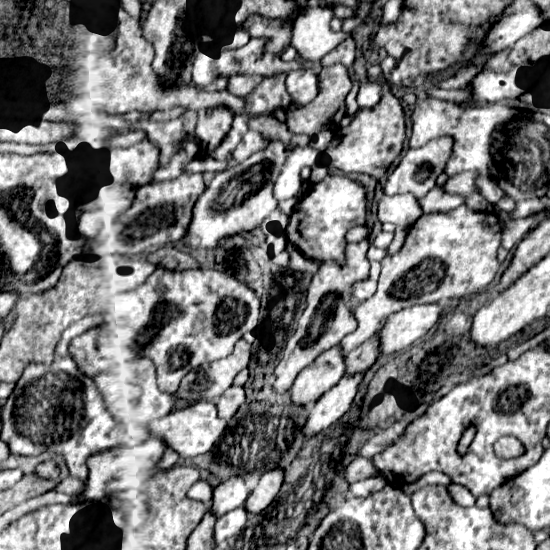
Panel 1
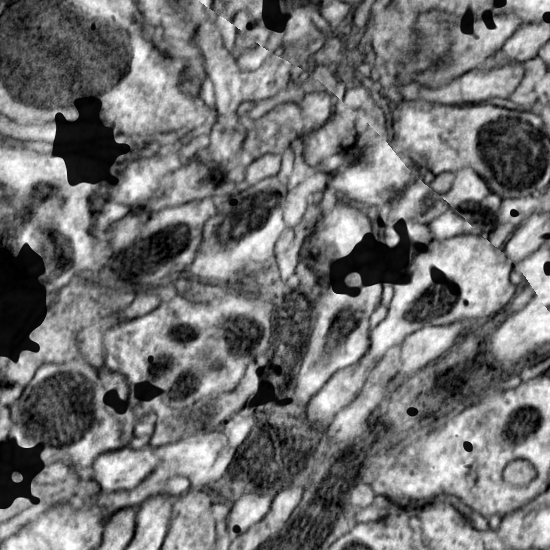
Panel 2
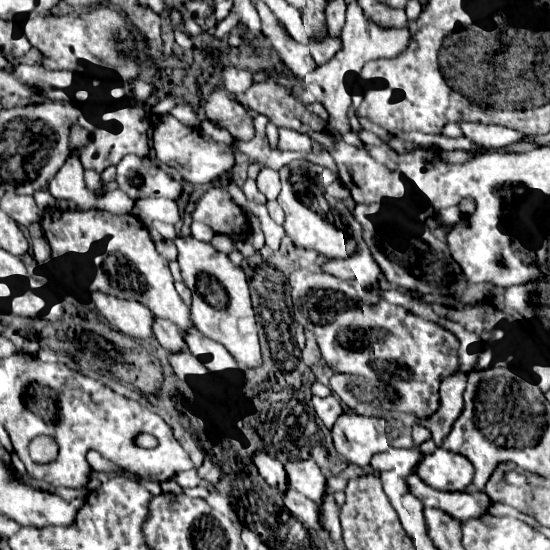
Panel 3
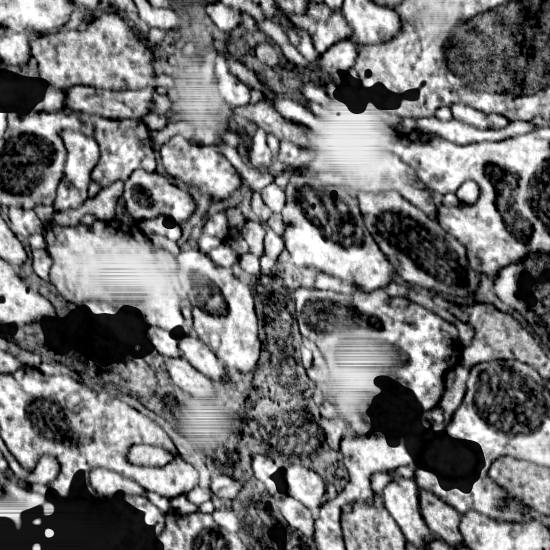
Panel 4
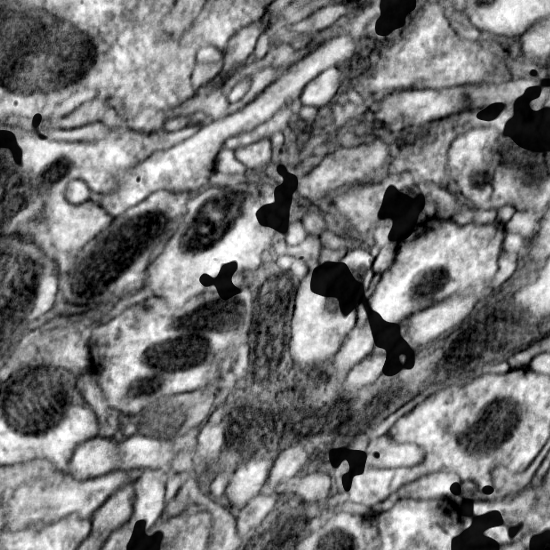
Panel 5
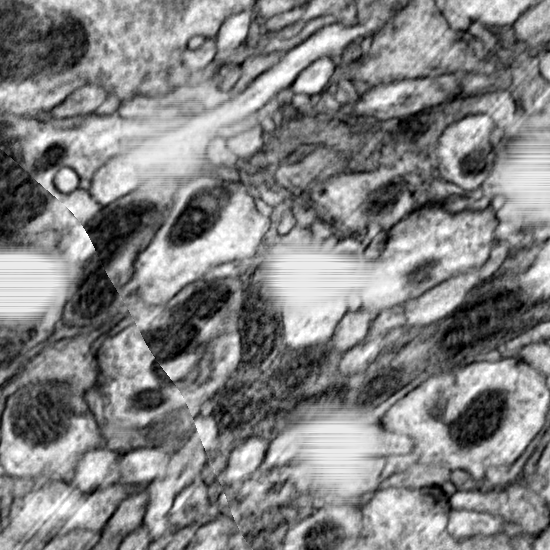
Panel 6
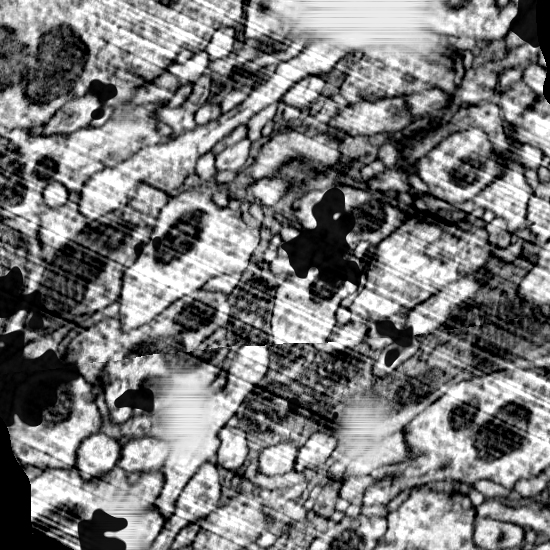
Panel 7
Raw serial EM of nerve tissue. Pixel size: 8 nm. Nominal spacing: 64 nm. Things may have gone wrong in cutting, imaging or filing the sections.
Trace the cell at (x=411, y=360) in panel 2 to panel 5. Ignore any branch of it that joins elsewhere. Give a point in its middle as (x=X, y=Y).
(x=427, y=324)

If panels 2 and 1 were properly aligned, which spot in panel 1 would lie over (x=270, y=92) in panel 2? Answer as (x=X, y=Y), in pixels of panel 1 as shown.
(x=257, y=69)

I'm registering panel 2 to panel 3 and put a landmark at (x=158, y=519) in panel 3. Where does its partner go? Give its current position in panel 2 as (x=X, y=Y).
(x=402, y=545)

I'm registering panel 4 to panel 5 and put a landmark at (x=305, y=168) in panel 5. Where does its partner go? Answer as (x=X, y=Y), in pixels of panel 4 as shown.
(x=244, y=168)

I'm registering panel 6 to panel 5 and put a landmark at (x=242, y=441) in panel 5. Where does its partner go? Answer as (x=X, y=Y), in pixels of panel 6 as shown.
(x=234, y=430)

